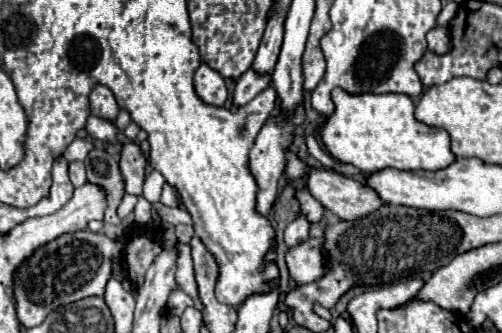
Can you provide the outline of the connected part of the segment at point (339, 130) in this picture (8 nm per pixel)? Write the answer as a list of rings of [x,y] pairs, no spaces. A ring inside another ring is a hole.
[[[336,89],[332,99],[336,111],[324,123],[322,141],[334,159],[368,173],[388,167],[398,171],[440,171],[454,163],[456,155],[450,149],[448,131],[416,121],[414,103],[408,95],[348,95]]]

